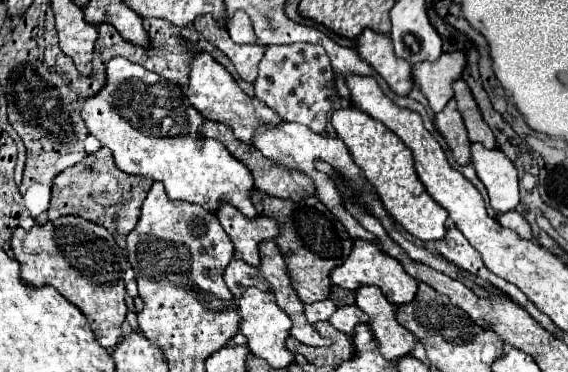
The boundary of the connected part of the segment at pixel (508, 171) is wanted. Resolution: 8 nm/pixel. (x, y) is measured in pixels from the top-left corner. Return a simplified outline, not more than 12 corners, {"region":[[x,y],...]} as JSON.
{"region":[[471,144],[471,164],[491,208],[515,210],[519,188],[513,162],[499,148]]}

